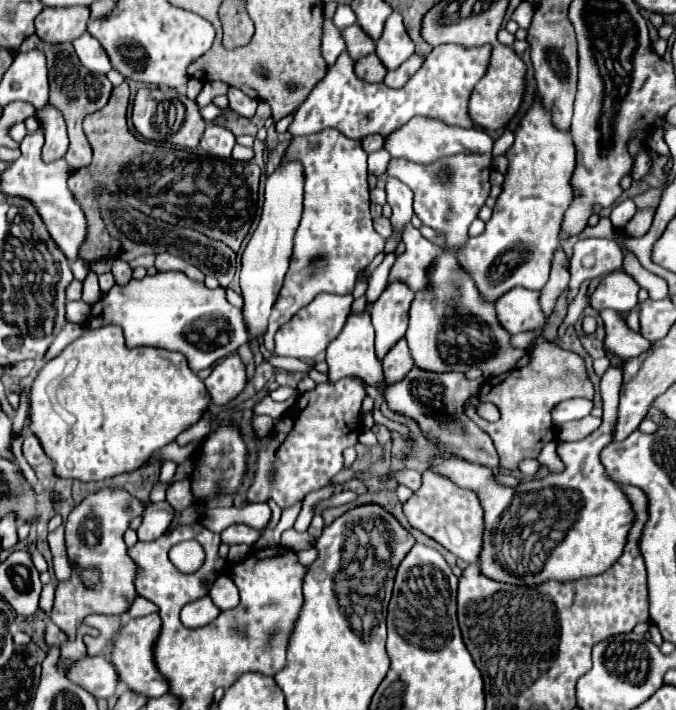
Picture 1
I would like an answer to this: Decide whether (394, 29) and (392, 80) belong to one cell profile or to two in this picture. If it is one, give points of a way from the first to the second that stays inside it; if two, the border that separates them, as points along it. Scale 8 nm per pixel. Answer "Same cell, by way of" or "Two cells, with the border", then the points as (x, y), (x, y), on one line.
Two cells, with the border (388, 71), (392, 71), (394, 68), (400, 67), (401, 63), (404, 63), (411, 55), (413, 55), (413, 53), (416, 52)

